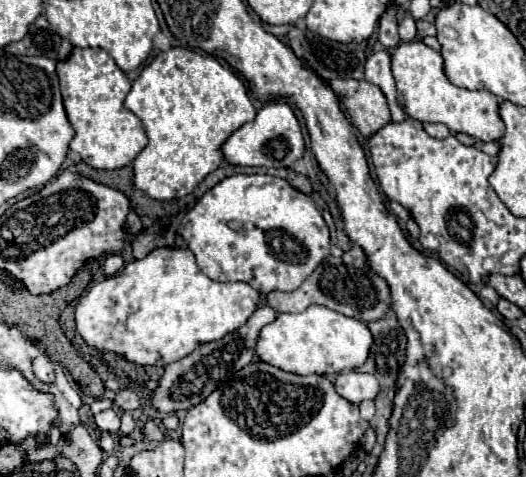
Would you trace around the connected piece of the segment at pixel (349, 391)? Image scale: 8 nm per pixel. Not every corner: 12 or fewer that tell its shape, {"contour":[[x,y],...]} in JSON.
{"contour":[[341,372],[339,396],[355,406],[375,400],[379,382],[363,372]]}

